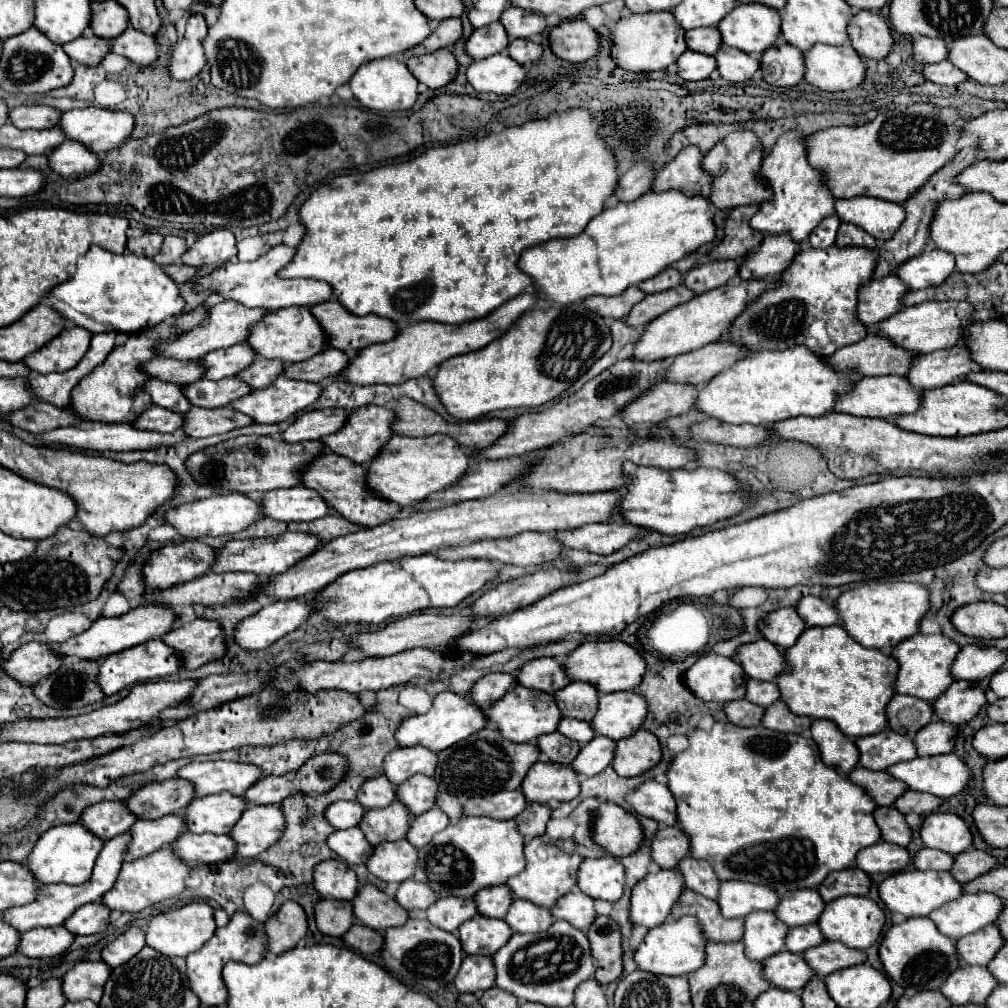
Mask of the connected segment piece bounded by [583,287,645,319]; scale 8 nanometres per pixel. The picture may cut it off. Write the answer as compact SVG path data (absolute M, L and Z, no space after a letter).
M627 287L627 291L623 291L621 295L613 295L613 297L587 297L583 303L585 307L589 307L591 311L595 311L601 317L613 317L613 319L623 319L629 315L629 311L633 309L633 305L637 305L641 299L645 297L645 293L637 287Z

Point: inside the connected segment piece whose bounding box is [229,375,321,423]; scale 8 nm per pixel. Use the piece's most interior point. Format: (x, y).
(283, 398)

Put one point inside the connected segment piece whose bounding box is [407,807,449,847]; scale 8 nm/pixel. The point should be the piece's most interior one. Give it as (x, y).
(425, 826)

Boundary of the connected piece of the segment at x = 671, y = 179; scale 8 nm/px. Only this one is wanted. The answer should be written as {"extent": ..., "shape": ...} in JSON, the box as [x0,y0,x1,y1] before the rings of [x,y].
{"extent":[651,145,711,195],"shape":[[[695,145],[685,147],[675,159],[657,171],[651,191],[679,189],[685,195],[707,195],[711,187],[711,175],[701,169],[701,159],[703,155]]]}

